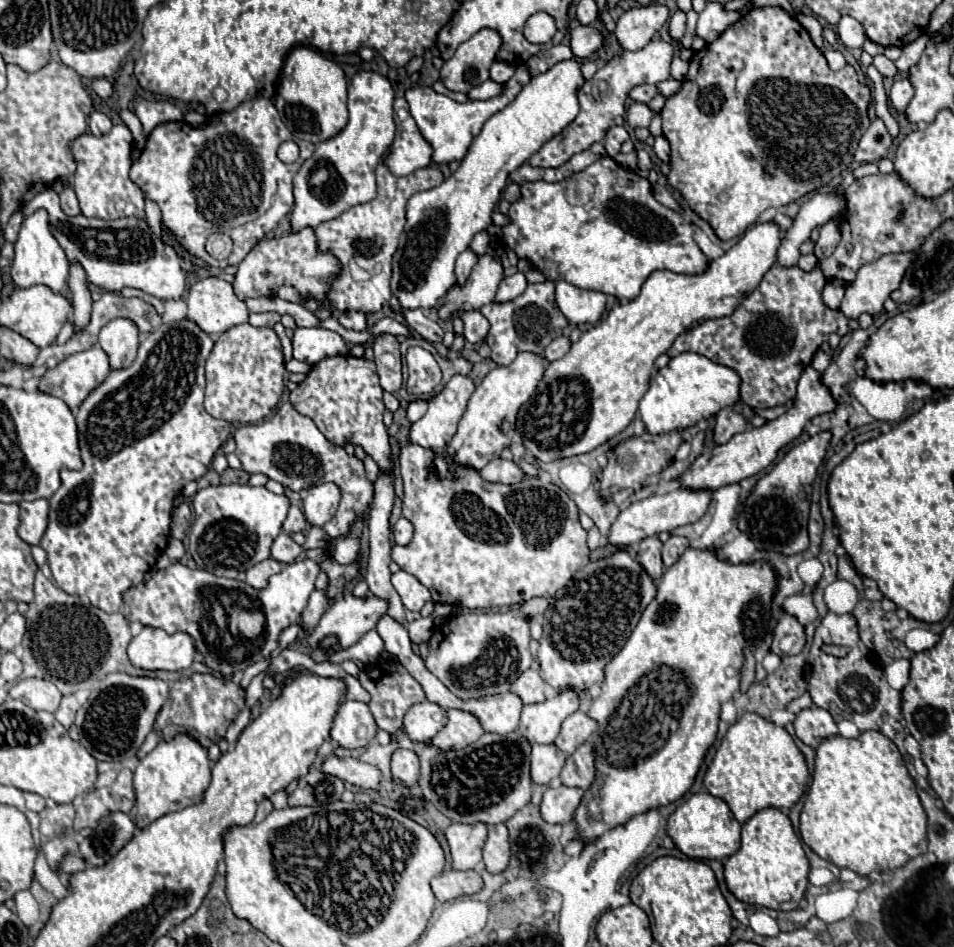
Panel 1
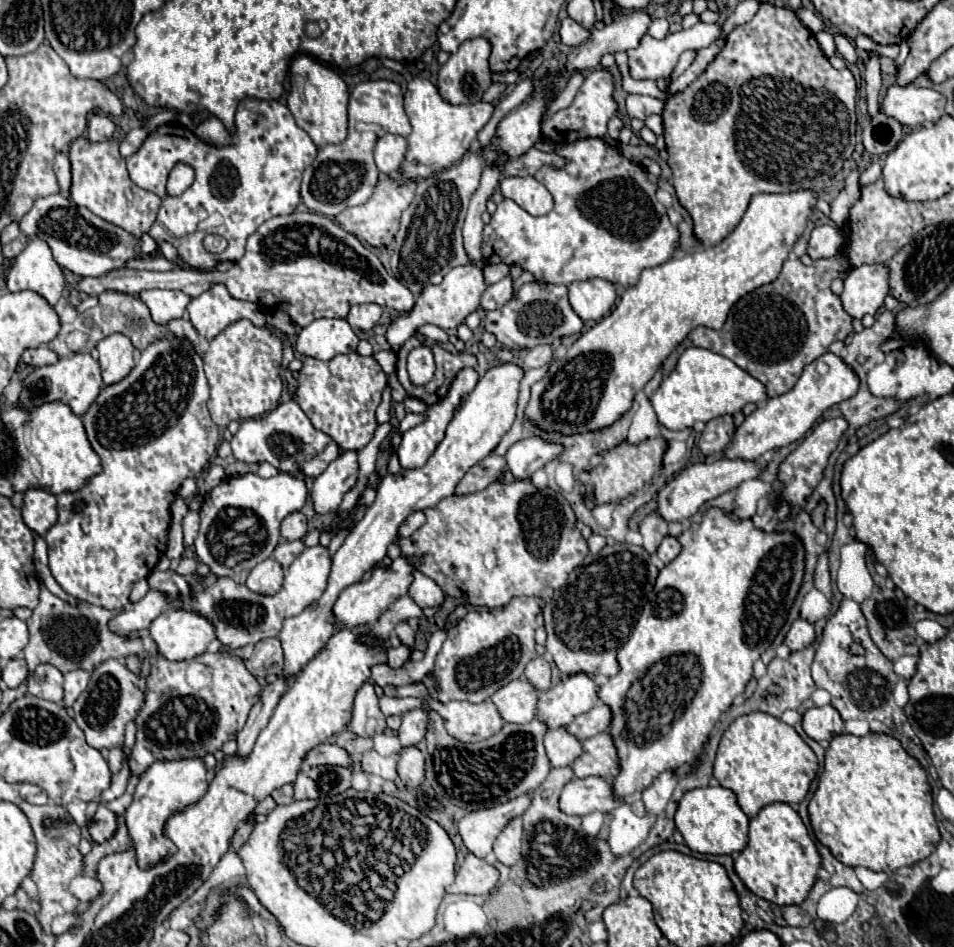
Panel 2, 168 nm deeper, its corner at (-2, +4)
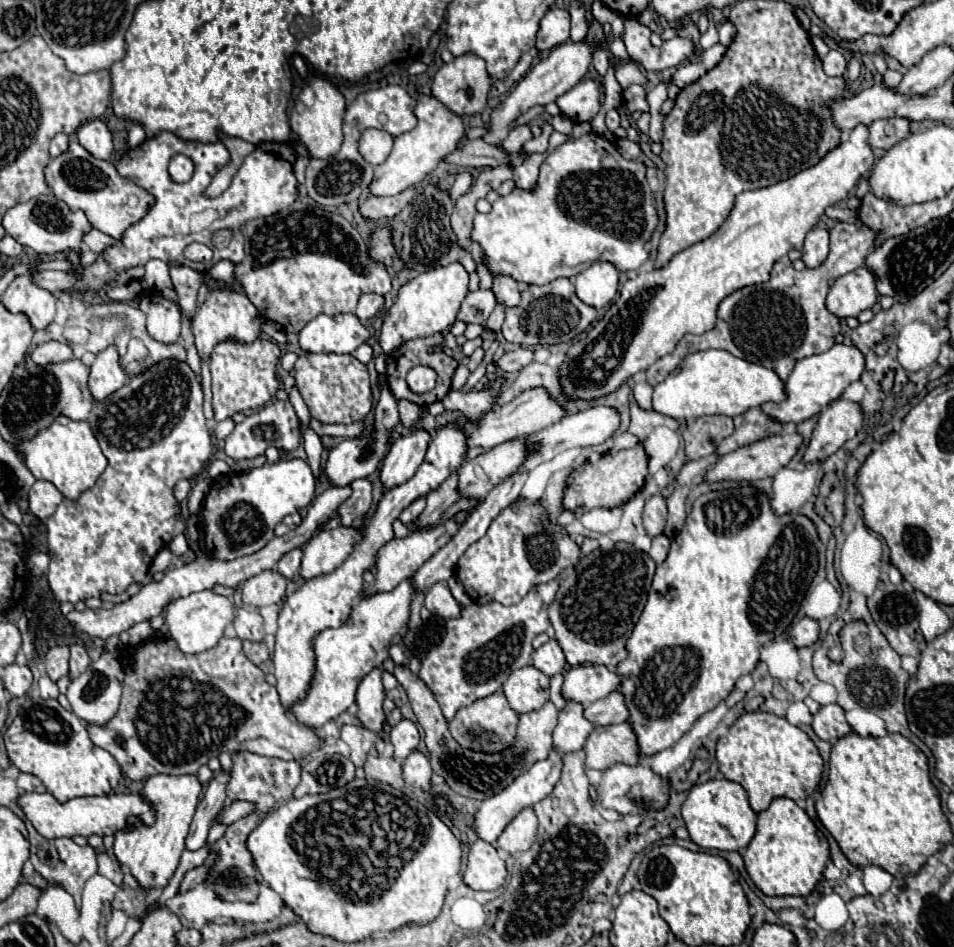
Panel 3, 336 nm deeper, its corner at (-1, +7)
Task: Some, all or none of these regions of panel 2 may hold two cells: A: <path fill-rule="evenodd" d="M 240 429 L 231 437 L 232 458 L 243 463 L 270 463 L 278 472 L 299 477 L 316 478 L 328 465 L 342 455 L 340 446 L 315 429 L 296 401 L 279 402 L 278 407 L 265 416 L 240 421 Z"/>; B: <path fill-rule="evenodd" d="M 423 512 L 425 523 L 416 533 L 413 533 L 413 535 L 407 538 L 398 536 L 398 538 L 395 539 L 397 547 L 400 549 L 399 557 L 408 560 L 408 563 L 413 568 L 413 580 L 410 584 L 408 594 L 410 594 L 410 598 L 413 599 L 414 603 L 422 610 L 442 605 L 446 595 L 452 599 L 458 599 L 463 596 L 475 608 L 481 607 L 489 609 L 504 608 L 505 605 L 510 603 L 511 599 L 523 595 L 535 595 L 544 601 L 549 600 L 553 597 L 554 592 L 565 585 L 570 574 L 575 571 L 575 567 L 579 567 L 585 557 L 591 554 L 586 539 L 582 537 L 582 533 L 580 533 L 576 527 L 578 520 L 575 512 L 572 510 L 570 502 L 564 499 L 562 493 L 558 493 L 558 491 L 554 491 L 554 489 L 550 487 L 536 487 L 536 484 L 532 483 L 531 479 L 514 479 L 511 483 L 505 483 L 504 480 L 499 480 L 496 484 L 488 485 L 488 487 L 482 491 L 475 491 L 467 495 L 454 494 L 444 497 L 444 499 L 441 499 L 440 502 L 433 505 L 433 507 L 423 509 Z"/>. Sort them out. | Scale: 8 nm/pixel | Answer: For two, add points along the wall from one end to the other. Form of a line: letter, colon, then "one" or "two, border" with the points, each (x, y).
A: one
B: two, border (413, 570), (419, 570), (428, 576), (445, 595)

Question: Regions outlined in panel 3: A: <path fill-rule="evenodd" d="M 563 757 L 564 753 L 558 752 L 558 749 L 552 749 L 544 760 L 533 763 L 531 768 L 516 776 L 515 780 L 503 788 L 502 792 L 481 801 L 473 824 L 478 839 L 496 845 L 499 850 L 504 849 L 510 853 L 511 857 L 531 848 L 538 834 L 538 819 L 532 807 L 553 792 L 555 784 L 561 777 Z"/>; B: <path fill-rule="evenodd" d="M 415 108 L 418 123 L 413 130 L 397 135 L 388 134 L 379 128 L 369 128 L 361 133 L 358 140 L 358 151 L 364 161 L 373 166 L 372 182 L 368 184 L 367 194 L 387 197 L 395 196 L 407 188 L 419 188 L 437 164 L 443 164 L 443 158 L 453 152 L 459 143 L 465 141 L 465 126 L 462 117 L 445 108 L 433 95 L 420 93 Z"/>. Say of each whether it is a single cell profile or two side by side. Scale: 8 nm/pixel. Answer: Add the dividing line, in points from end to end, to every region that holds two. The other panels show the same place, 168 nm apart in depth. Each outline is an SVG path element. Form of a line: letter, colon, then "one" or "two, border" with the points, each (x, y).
A: two, border (531, 807), (526, 806), (502, 830), (496, 839), (496, 844)
B: two, border (394, 137), (392, 147), (386, 158), (374, 167)

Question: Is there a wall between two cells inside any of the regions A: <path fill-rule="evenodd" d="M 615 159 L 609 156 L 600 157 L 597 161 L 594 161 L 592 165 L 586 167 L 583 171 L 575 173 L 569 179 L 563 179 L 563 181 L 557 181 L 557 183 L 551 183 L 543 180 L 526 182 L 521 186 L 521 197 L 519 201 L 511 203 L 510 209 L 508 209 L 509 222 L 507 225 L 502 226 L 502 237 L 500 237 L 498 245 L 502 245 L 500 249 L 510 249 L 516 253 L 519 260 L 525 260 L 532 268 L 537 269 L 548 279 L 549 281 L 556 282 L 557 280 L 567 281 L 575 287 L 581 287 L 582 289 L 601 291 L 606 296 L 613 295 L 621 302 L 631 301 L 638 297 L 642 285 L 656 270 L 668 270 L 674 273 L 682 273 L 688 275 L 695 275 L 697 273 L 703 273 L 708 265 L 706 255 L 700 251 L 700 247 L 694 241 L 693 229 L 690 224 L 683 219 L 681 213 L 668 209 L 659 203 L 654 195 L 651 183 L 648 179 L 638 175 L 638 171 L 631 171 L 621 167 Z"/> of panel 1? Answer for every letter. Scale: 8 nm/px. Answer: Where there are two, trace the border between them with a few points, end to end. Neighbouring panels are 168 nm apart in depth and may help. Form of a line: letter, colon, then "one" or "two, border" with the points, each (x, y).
A: one

